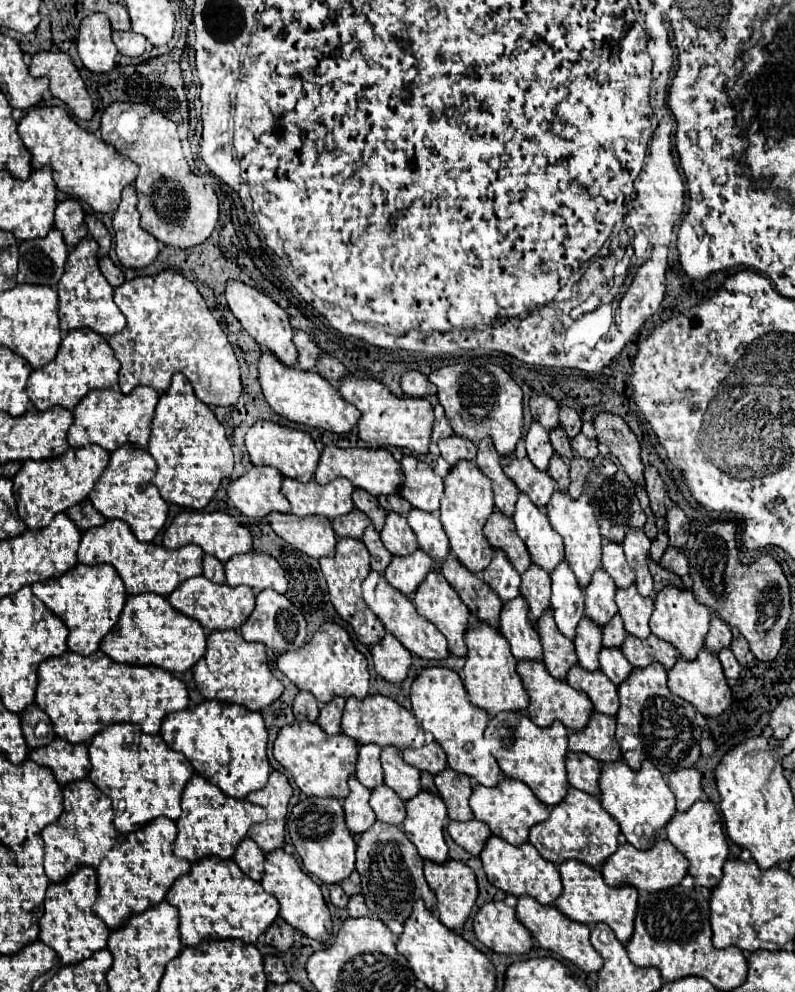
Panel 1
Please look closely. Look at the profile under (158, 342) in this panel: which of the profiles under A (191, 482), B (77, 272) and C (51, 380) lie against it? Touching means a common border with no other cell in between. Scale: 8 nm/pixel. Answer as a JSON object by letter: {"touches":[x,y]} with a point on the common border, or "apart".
{"A":{"touches":[191,386]},"B":{"touches":[121,312]},"C":{"touches":[116,360]}}

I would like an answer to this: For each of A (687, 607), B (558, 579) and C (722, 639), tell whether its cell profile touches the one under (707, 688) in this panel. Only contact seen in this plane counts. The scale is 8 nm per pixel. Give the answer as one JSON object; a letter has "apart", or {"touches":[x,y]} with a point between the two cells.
{"A":{"touches":[694,658]},"B":"apart","C":{"touches":[709,650]}}

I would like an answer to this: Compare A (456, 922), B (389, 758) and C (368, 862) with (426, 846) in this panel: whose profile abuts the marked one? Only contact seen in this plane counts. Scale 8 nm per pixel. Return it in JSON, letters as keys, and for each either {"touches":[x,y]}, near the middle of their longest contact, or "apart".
{"A":{"touches":[436,862]},"B":{"touches":[414,796]},"C":{"touches":[412,843]}}

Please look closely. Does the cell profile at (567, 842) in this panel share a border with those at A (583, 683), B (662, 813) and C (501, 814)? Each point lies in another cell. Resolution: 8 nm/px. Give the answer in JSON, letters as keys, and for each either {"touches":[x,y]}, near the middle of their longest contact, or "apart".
{"A":"apart","B":{"touches":[609,813]},"C":{"touches":[537,823]}}

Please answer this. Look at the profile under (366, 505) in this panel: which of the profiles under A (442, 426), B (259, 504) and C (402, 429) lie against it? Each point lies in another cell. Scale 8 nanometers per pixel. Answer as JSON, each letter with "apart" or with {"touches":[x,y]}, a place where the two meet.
{"A":"apart","B":"apart","C":"apart"}

